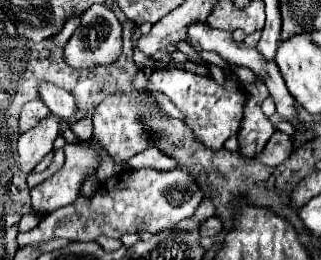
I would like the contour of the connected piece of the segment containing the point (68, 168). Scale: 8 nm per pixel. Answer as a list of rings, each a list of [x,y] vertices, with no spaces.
[[[87,143],[65,145],[65,165],[43,183],[31,189],[33,209],[39,213],[51,213],[59,207],[73,203],[79,197],[83,181],[93,175],[101,165],[101,155]]]

